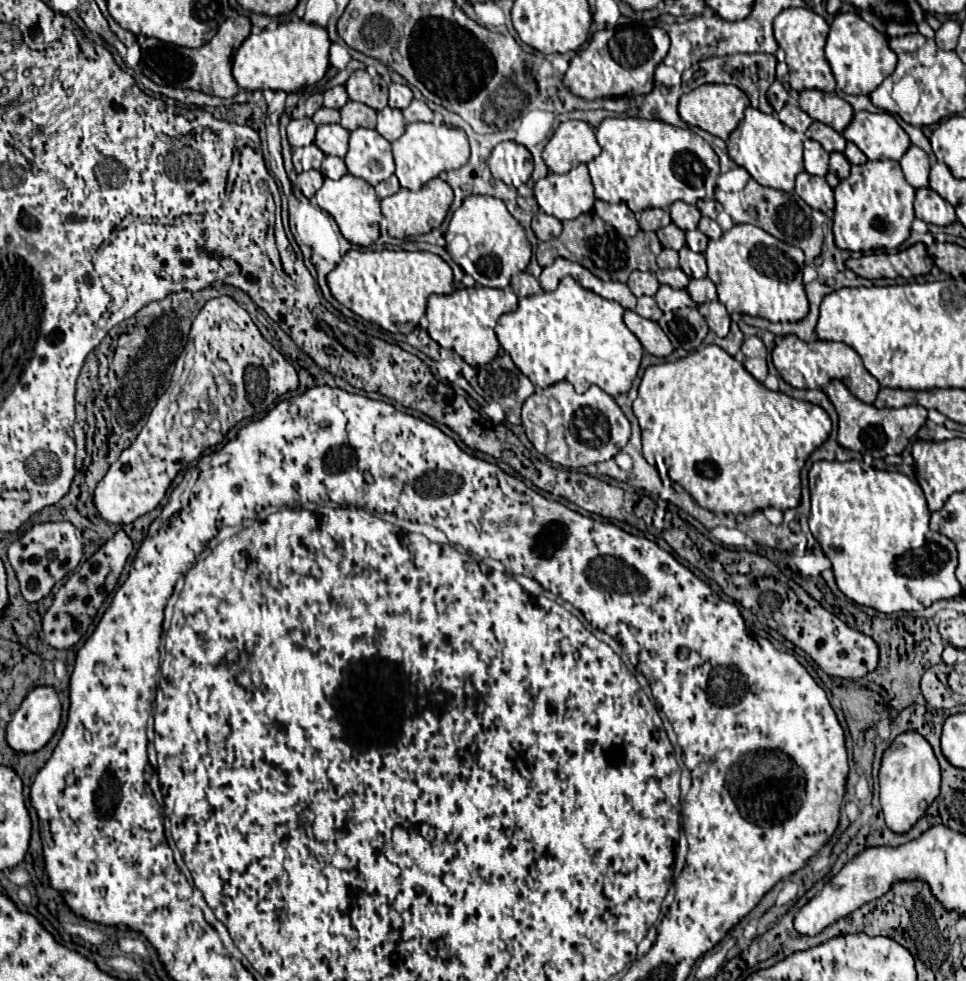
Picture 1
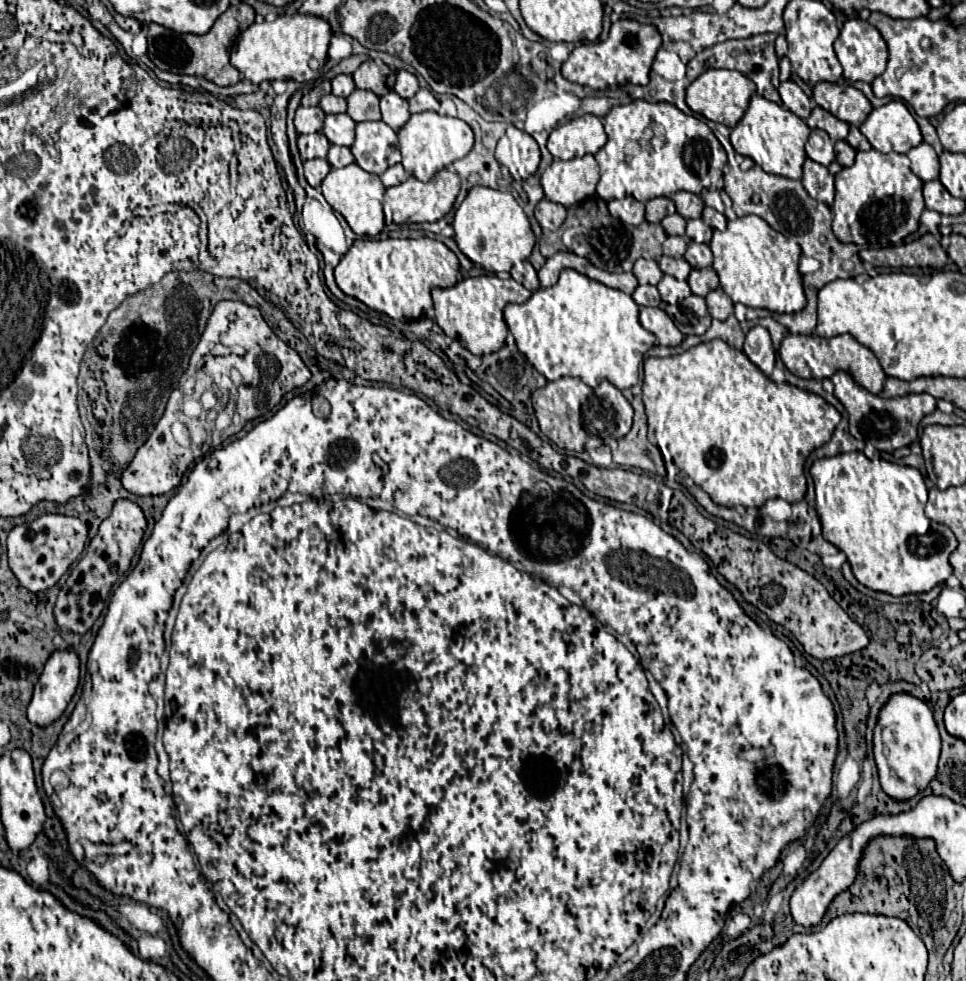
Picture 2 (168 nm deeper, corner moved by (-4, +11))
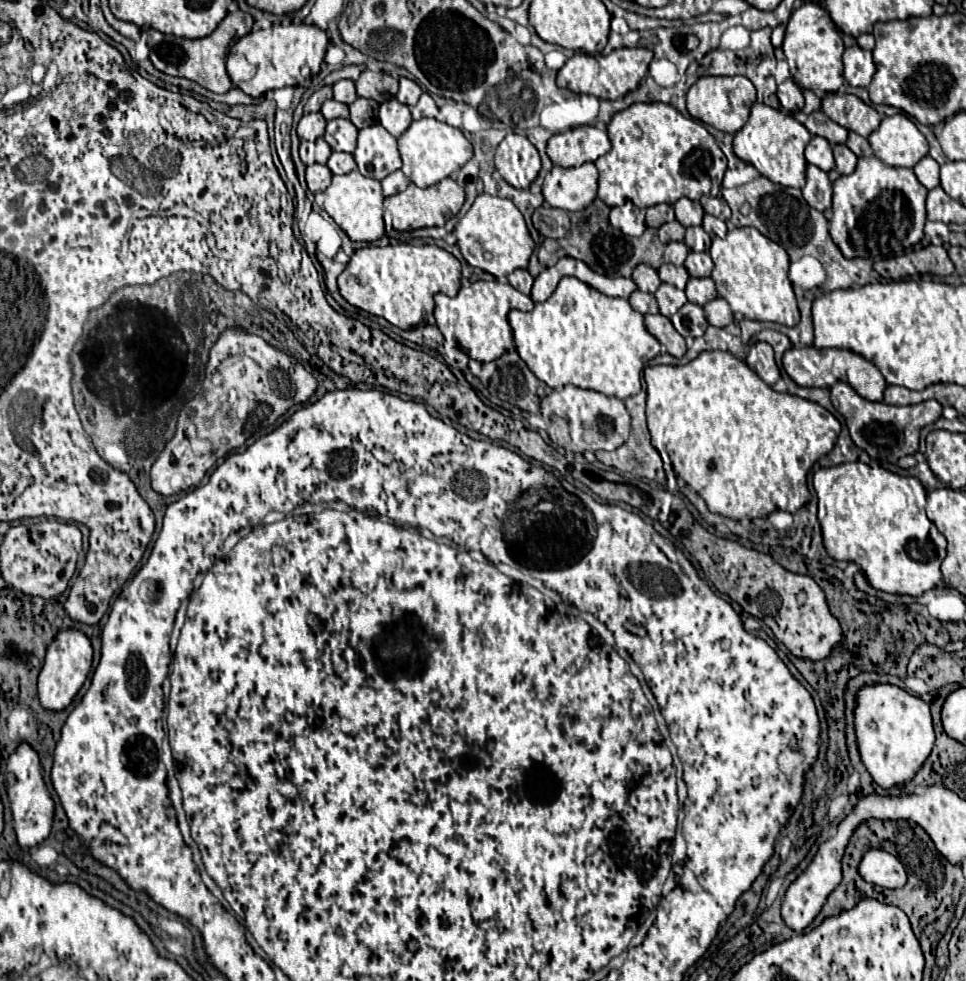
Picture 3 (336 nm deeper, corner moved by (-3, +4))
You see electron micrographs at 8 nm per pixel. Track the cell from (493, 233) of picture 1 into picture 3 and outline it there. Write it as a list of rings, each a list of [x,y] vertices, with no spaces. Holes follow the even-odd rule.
[[[487,193],[477,195],[475,203],[467,211],[467,215],[459,219],[453,233],[457,237],[457,245],[465,261],[471,267],[479,267],[495,277],[509,275],[515,269],[527,269],[529,257],[535,249],[535,243],[527,231],[521,211],[509,199],[493,197]]]

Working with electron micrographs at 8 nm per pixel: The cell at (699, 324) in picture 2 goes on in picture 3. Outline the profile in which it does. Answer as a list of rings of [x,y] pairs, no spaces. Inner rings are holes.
[[[685,303],[673,317],[671,323],[683,337],[701,337],[707,329],[707,319],[703,313],[701,305],[695,303]]]

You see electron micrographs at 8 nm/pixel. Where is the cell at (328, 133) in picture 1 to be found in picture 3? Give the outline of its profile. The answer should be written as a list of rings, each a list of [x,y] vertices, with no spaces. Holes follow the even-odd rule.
[[[333,119],[327,123],[325,141],[333,151],[353,153],[357,143],[357,127],[349,119]]]

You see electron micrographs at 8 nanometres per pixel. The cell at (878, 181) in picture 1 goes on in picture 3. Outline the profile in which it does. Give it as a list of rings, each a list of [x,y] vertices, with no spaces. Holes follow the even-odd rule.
[[[861,157],[851,175],[841,175],[833,183],[833,217],[829,221],[829,235],[847,259],[869,257],[885,259],[903,255],[903,251],[923,239],[925,225],[925,197],[927,189],[917,181],[915,173],[905,167],[891,167],[877,157]]]

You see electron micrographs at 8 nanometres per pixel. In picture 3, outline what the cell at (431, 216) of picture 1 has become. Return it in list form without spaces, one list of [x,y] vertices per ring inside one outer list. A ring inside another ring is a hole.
[[[449,177],[427,189],[419,189],[415,183],[409,183],[409,187],[403,193],[385,197],[385,209],[387,209],[383,211],[385,233],[388,234],[392,230],[411,231],[421,227],[443,227],[451,217],[459,213],[463,201],[465,201],[463,187],[459,187]]]

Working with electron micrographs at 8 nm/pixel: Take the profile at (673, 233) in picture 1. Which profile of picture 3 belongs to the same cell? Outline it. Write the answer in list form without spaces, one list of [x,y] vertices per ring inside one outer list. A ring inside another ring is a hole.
[[[679,221],[673,223],[665,223],[659,227],[659,239],[661,243],[669,243],[669,241],[683,241],[685,235],[685,227]]]

